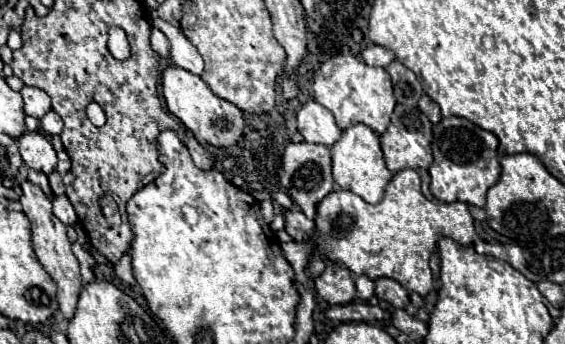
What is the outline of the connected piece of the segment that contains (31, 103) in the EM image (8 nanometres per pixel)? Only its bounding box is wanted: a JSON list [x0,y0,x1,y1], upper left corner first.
[21,86,51,118]

